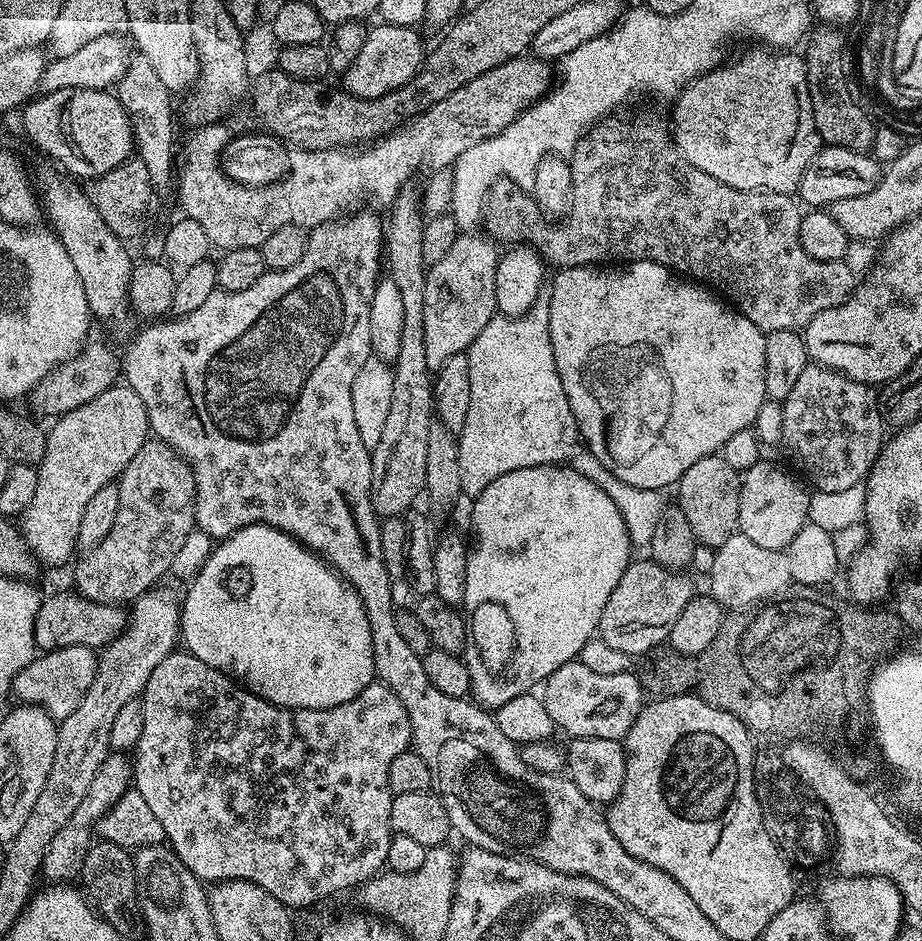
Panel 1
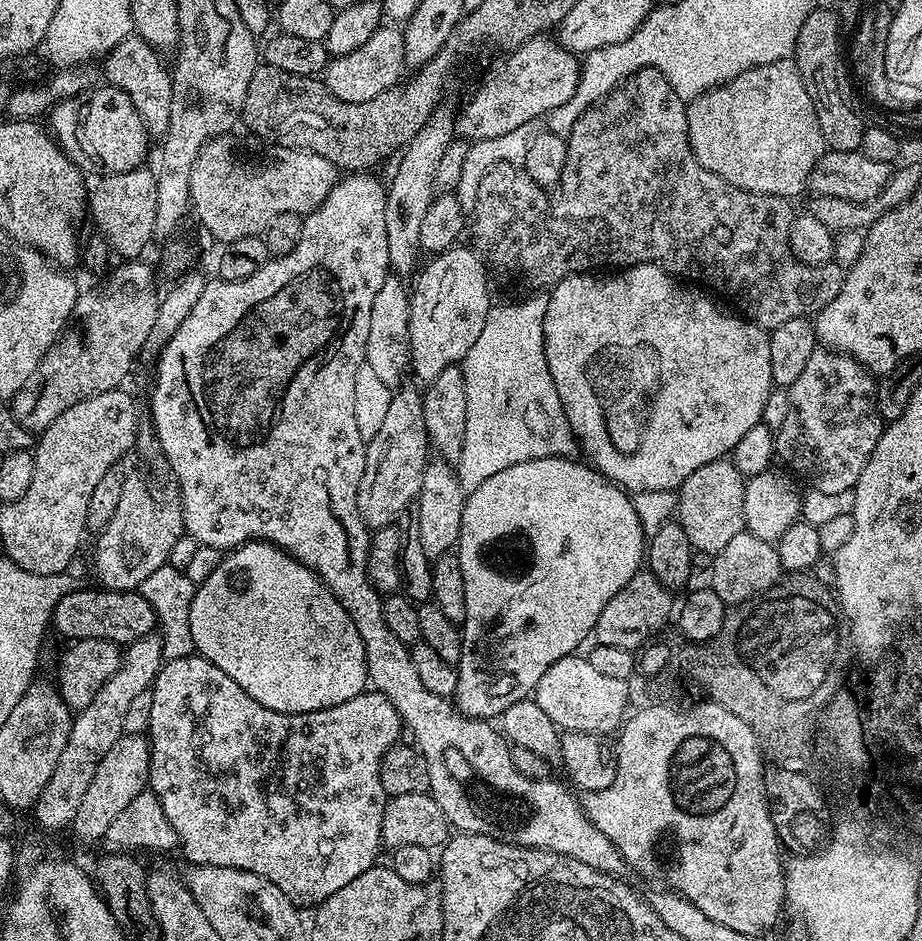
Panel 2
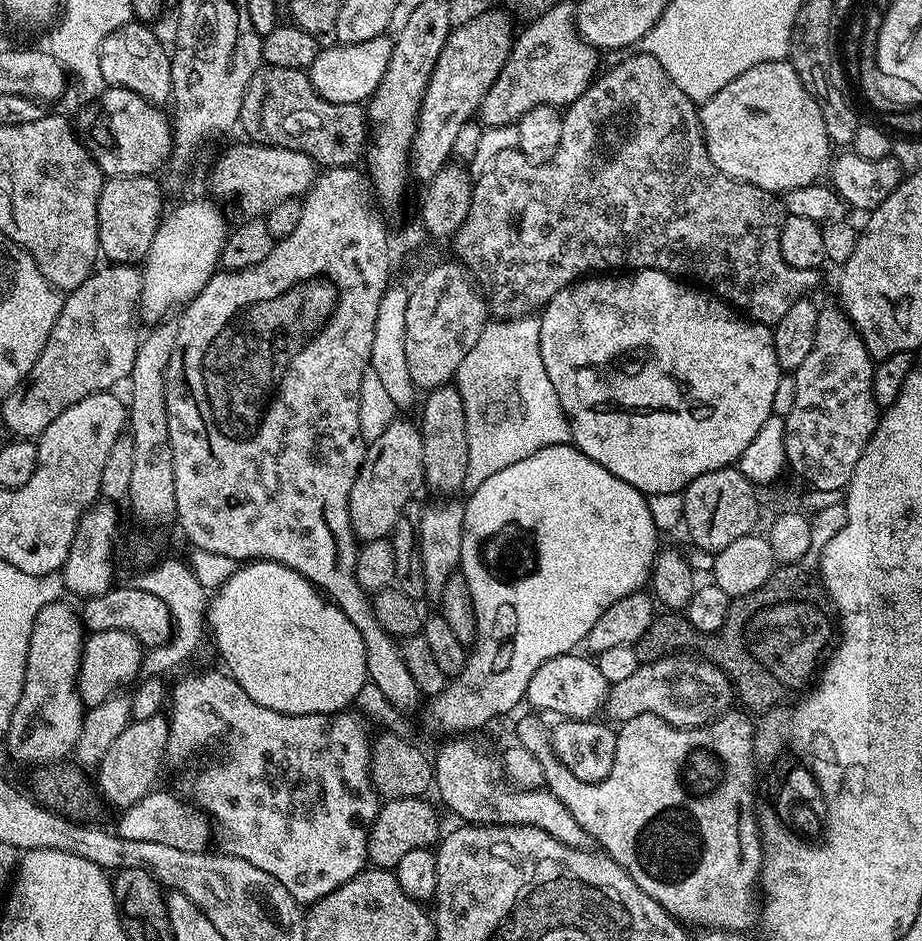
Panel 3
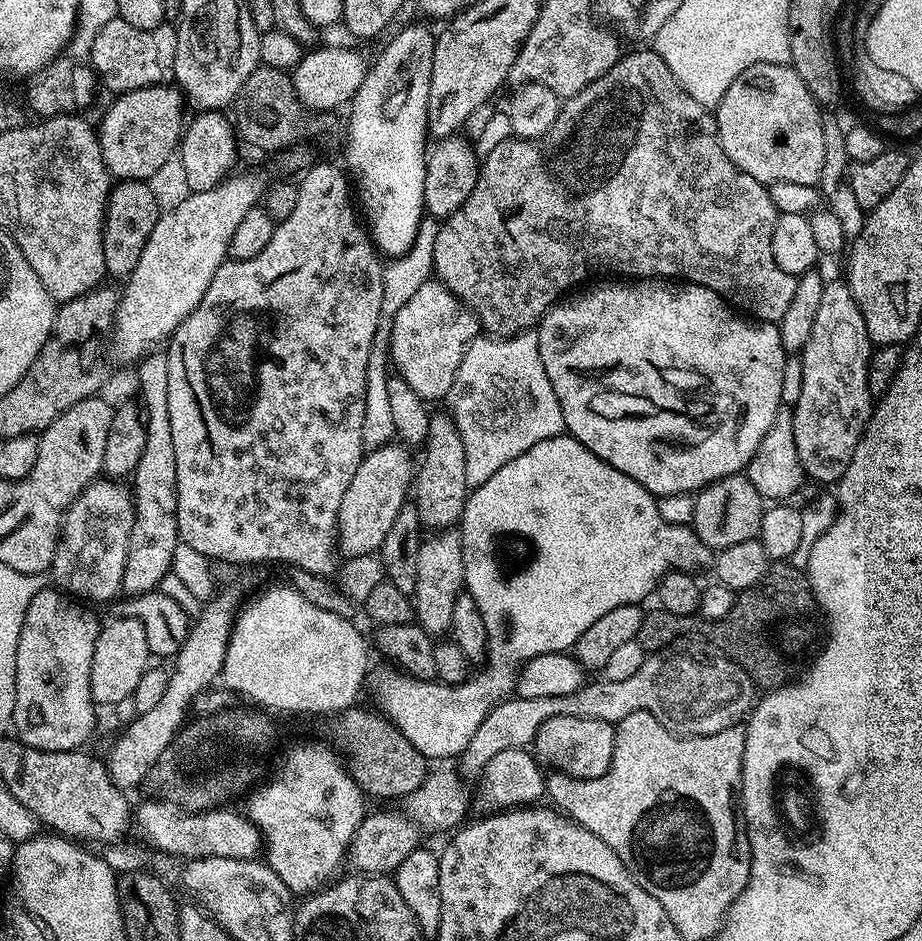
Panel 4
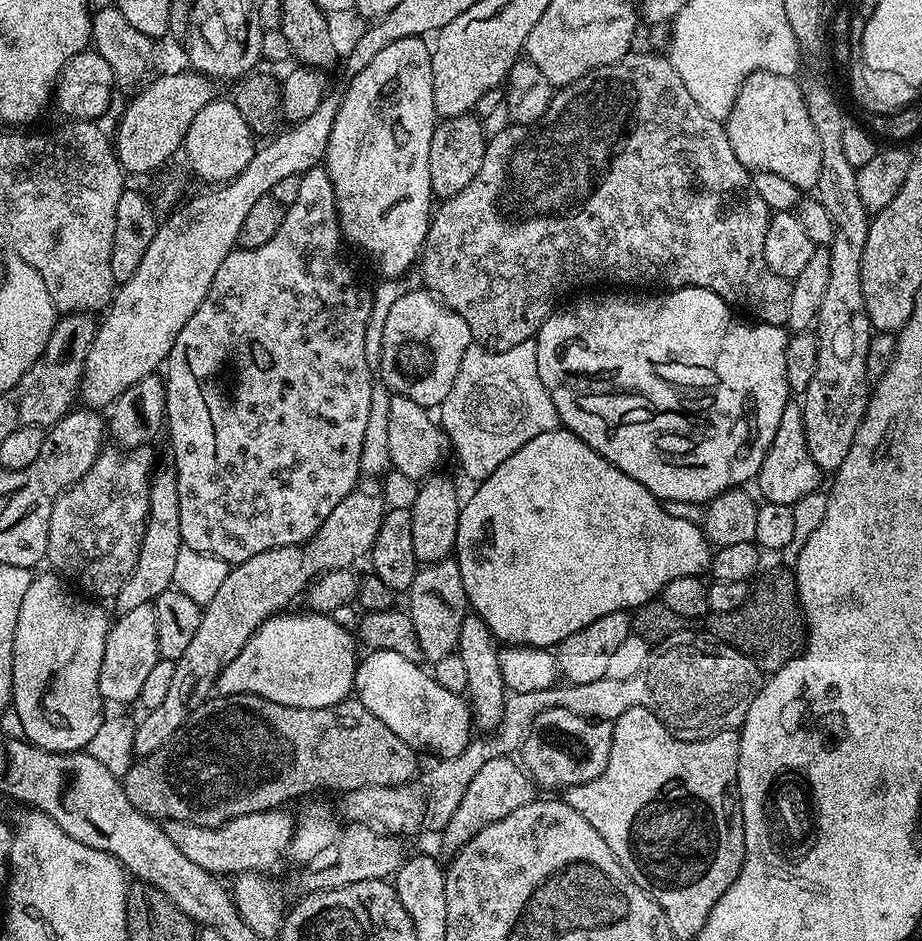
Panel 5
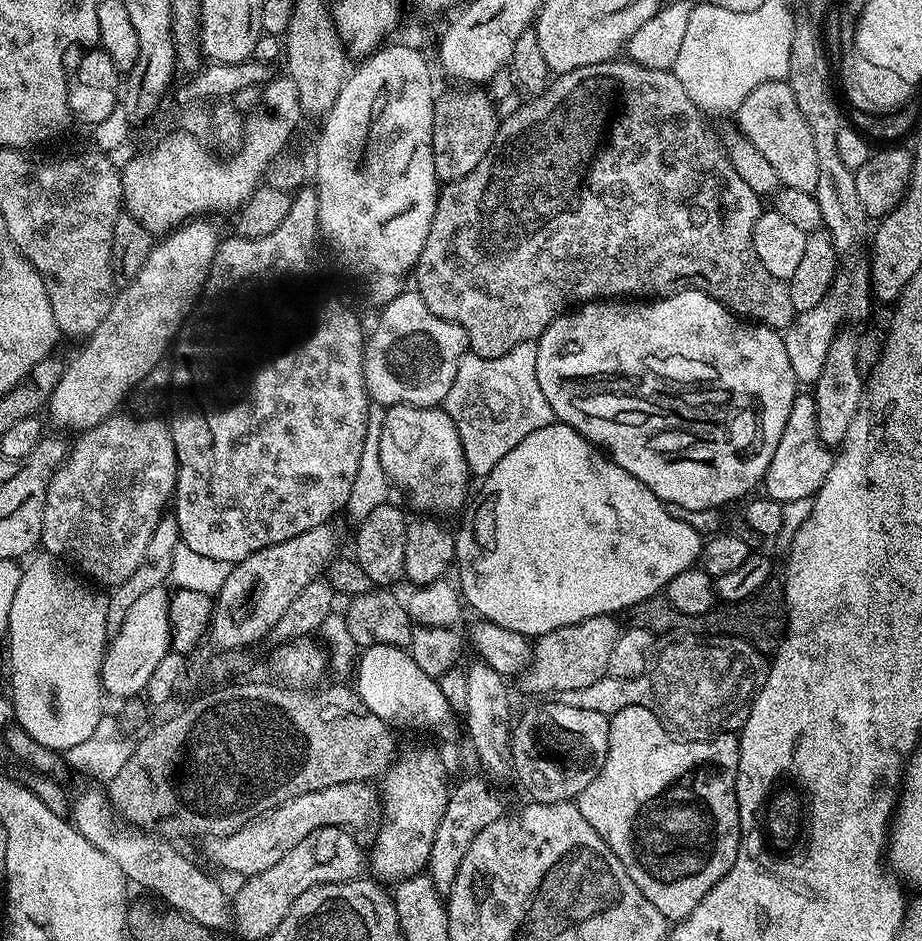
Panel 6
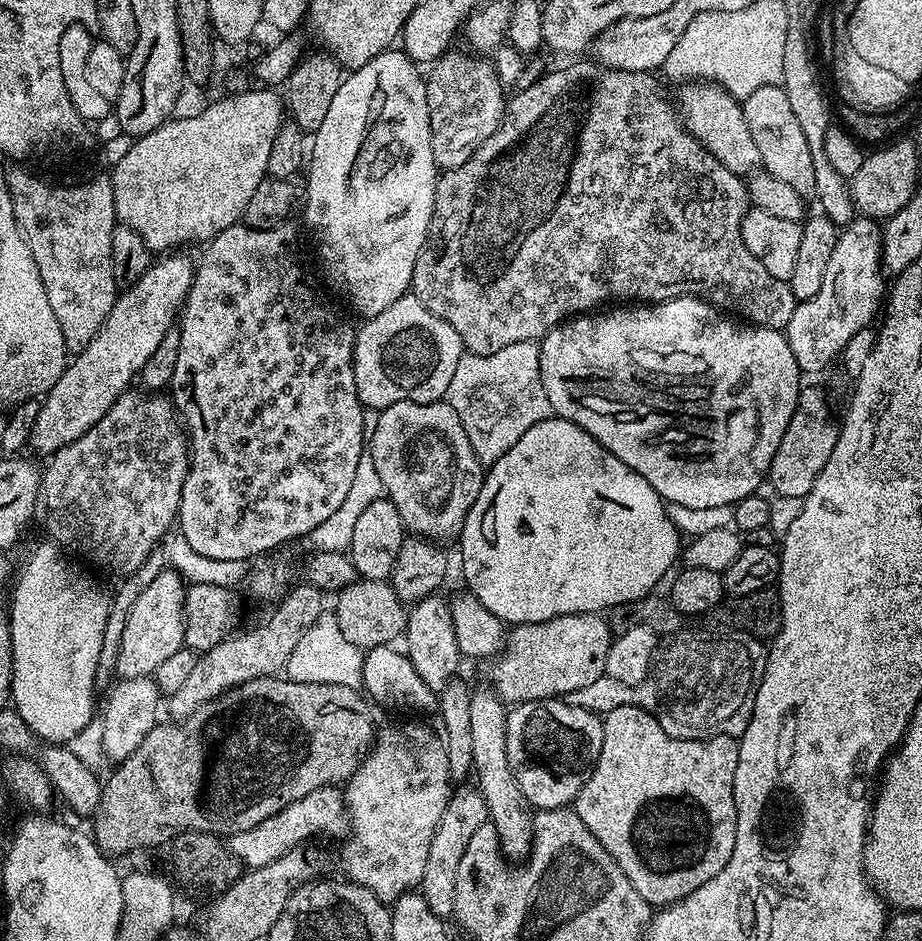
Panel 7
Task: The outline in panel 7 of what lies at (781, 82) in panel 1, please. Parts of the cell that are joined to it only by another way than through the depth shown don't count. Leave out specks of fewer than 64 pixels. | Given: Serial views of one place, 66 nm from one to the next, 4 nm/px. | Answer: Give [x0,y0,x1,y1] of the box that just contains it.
[742,84,815,197]

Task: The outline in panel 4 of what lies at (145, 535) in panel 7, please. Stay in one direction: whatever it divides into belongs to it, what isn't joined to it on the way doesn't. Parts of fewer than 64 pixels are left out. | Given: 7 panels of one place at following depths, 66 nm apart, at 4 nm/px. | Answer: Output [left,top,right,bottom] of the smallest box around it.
[50,478,136,604]

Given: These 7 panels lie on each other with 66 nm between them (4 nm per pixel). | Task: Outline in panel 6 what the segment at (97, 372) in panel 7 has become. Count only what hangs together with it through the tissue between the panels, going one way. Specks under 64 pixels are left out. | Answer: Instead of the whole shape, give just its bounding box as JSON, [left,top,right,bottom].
[46,216,220,434]

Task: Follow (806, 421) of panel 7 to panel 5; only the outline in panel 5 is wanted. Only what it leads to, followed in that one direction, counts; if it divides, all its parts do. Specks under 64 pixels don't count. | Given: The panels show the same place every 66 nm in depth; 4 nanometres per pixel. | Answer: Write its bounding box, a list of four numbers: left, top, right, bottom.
[754,402,822,504]

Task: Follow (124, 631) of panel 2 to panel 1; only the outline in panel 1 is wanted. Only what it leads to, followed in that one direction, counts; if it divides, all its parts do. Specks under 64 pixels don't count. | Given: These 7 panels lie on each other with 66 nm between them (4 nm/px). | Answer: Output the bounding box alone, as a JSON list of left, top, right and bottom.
[34,590,129,652]

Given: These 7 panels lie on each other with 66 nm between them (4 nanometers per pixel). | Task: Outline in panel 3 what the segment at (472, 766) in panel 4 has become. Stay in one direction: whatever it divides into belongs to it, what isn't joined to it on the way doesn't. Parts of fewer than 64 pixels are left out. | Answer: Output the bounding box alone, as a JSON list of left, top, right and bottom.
[603,654,734,728]

